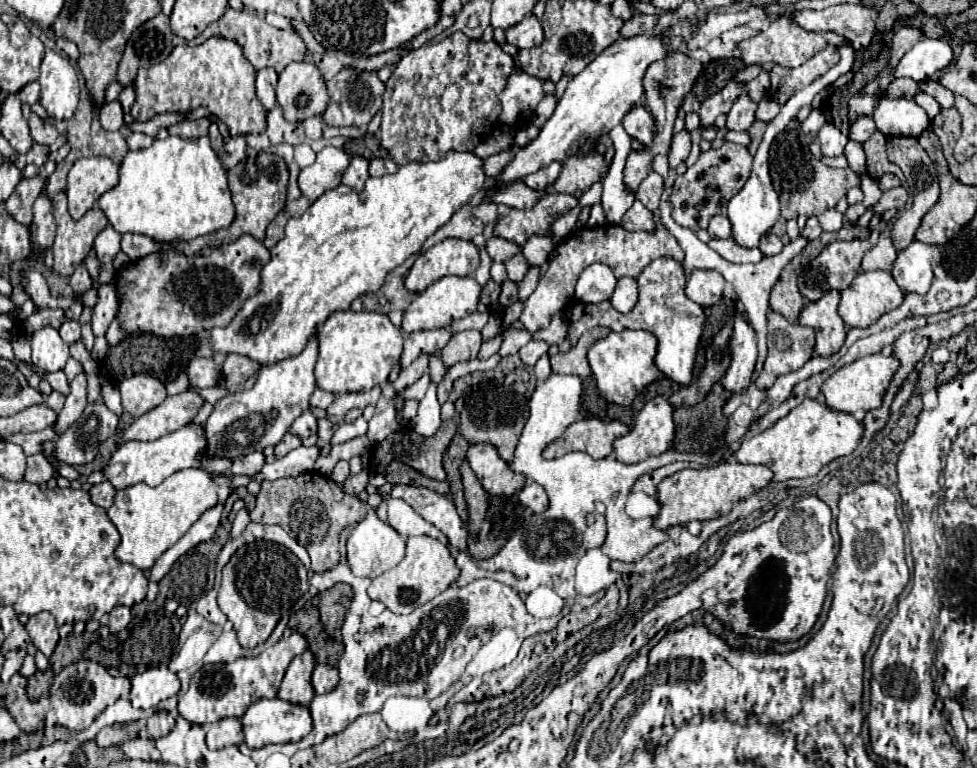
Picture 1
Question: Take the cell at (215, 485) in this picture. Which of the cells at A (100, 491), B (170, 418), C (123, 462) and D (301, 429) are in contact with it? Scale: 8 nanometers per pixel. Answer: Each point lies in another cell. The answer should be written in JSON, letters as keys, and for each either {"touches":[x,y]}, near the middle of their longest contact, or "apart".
{"A":{"touches":[113,500]},"B":"apart","C":{"touches":[165,478]},"D":"apart"}

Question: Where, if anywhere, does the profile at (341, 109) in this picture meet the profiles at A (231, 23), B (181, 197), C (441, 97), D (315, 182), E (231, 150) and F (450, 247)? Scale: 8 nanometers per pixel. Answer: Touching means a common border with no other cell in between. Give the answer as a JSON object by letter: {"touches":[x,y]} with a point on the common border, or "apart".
{"A":"apart","B":"apart","C":{"touches":[382,97]},"D":"apart","E":"apart","F":"apart"}

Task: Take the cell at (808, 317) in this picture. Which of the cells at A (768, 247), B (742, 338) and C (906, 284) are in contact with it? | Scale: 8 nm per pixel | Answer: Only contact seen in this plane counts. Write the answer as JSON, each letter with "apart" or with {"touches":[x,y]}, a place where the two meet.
{"A":"apart","B":"apart","C":"apart"}

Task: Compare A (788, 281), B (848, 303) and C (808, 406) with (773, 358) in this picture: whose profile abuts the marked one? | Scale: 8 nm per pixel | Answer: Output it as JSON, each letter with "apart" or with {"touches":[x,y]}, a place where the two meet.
{"A":{"touches":[783,316]},"B":"apart","C":"apart"}

